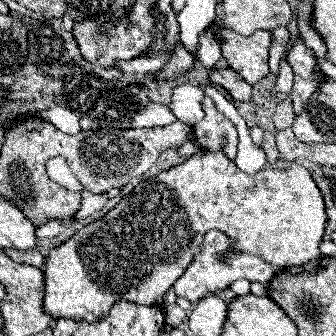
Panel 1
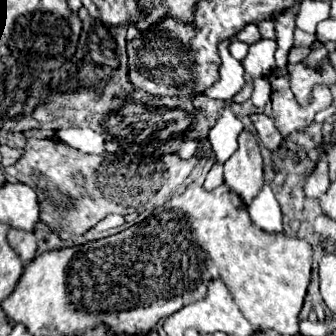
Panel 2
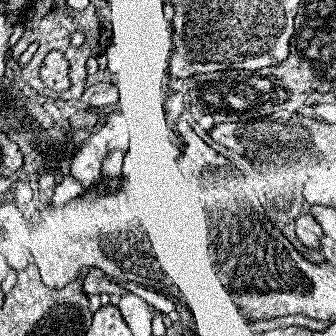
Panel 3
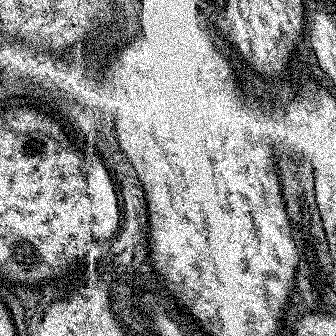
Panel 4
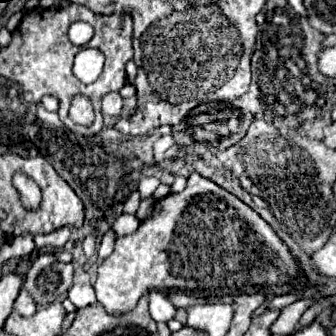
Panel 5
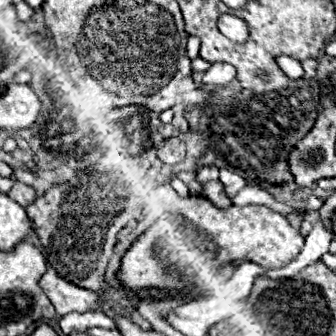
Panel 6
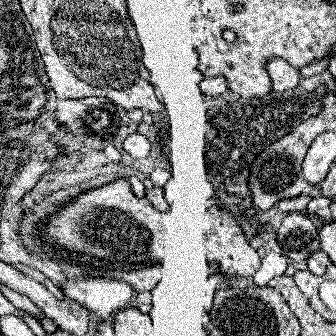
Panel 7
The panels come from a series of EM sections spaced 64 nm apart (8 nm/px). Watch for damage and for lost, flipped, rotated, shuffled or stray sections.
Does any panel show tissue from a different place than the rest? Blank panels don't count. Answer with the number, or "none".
4

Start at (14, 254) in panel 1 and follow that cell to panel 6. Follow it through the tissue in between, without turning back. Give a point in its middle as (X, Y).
(65, 298)

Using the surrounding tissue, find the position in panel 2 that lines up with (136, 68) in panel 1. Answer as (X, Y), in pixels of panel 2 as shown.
(193, 91)

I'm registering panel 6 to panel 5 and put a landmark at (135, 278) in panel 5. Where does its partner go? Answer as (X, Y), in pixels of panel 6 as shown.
(257, 246)

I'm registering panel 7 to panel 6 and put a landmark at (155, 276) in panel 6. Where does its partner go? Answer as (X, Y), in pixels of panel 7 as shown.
(67, 252)

